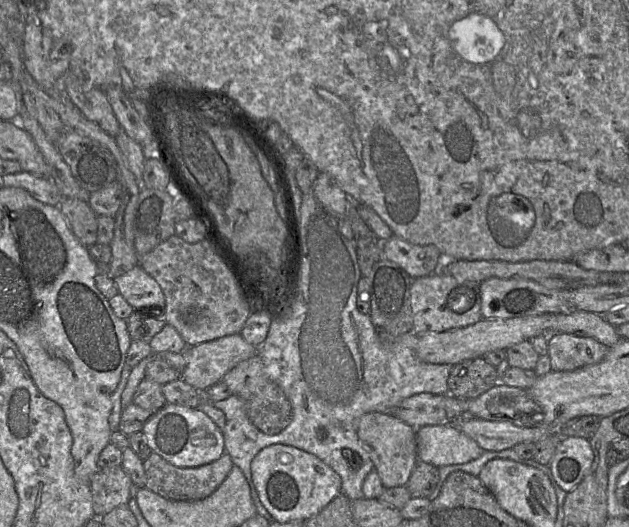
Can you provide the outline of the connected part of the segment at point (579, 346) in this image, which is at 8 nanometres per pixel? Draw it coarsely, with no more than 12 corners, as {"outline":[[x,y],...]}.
{"outline":[[572,333],[548,335],[553,371],[601,362],[609,347]]}

